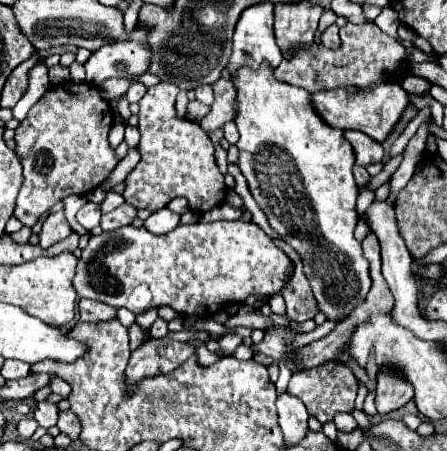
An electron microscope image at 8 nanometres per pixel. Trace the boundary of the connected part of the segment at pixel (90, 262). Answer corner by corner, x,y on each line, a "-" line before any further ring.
197,222
197,224
179,224
175,230
171,230
169,234
165,236
155,236
151,234
149,230
145,228
135,228
135,226
125,226
121,230
115,230
109,238
109,232
103,232
99,236
91,236
87,248
81,252
81,258
79,258
79,264
77,264
77,272
75,272
75,278
73,278
73,286
79,294
79,298
91,298
91,300
99,300
99,302
105,302
109,306
125,306
129,308
131,312
139,314
147,308
159,308
161,304
169,304
175,312
183,314
183,316
197,316
197,318
209,318
213,314
217,314
223,306
227,306
229,302
245,302
249,296
273,296
281,290
281,284
285,280
285,276
289,274
289,268
291,268
291,260
289,256
285,256
275,244
273,240
255,224
255,222
211,222
211,224
205,224
205,222

